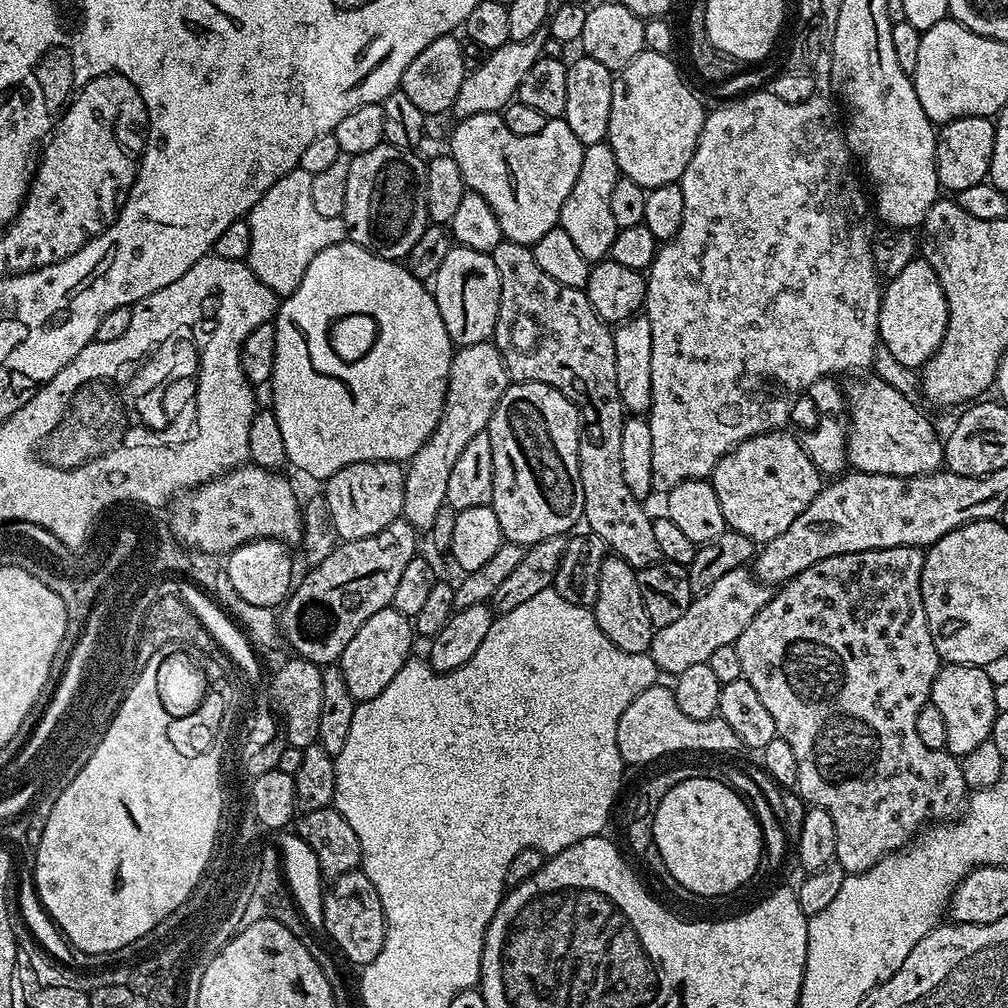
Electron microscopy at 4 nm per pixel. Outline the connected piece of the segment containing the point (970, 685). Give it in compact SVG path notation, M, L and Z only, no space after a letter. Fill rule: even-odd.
M945 663L934 678L930 703L938 706L946 722L946 751L951 756L962 758L970 754L970 750L978 750L978 746L991 737L997 714L994 702L996 680L988 672L991 671L987 667Z

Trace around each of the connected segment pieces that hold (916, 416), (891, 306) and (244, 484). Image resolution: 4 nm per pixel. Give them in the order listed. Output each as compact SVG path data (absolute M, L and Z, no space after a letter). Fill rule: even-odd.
M875 374L869 375L869 380L856 379L860 378L845 379L848 381L843 381L842 384L850 421L847 463L857 472L891 476L925 476L941 471L945 467L943 439L939 435L936 437L935 426L912 405L913 401Z
M922 258L912 259L896 277L889 279L883 285L880 298L880 321L878 322L880 344L888 348L902 366L915 370L923 368L924 363L938 350L946 334L947 325L948 303L946 294L942 290L942 282L938 282L938 274L934 274L934 270Z
M248 462L239 468L232 468L220 476L199 484L192 489L192 499L184 500L177 509L173 523L176 526L174 537L188 547L188 550L213 554L227 554L238 546L248 544L251 540L282 540L289 546L300 543L300 532L304 529L302 504L292 493L292 484L279 471L260 468Z

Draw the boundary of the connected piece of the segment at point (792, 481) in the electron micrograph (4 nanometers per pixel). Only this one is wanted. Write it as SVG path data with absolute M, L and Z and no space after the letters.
M777 430L764 432L730 450L718 462L718 466L714 466L710 482L714 486L714 494L718 494L718 506L722 506L725 525L731 531L746 534L746 538L763 546L784 533L794 523L794 518L798 518L798 514L802 514L802 510L814 502L822 487L822 474L797 437L795 440L788 430Z

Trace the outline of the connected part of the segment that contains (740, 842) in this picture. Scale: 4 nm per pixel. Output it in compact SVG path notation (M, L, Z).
M700 774L678 782L659 802L652 843L665 870L696 896L724 896L742 887L759 870L764 852L752 805L723 779Z

